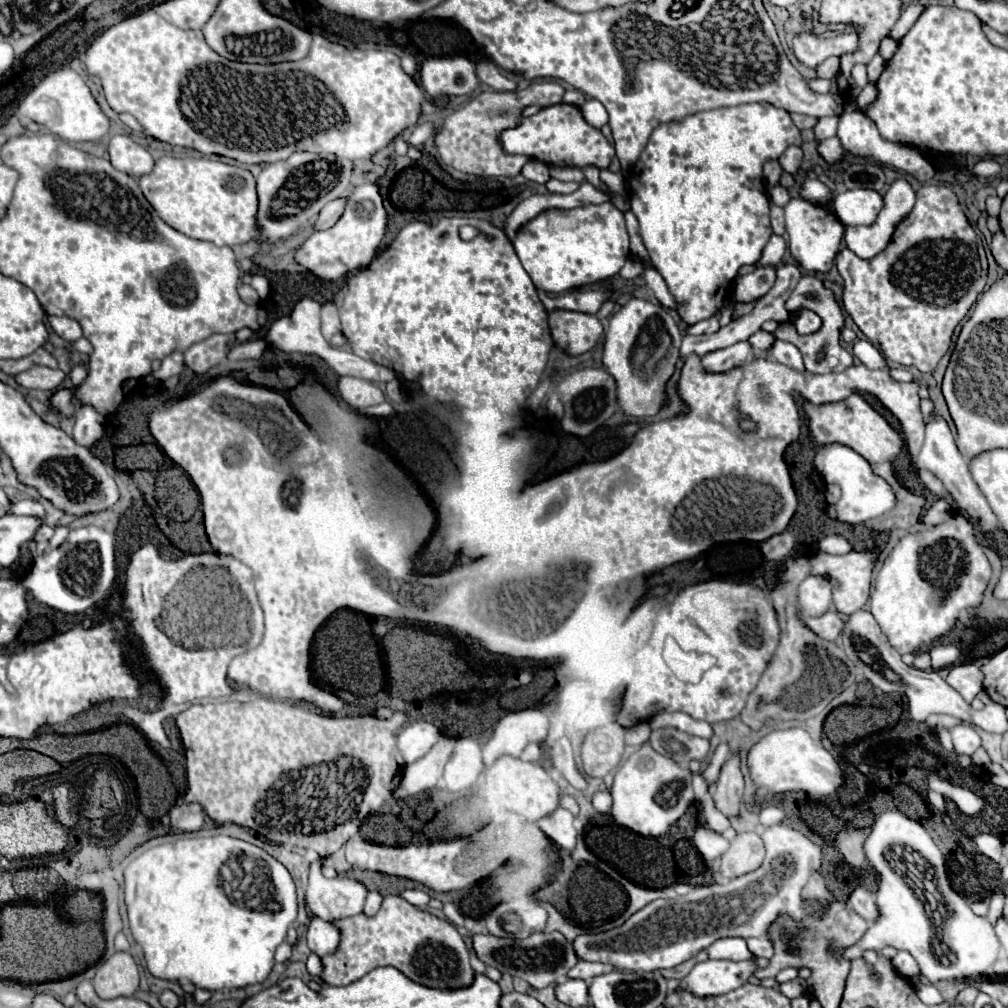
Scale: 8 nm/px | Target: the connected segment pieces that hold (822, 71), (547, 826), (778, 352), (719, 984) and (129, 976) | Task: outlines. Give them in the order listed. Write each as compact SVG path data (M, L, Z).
M836 56L834 58L828 58L828 64L820 64L816 68L816 74L820 78L834 78L838 74L838 58Z
M558 808L550 816L538 820L538 826L546 832L546 836L556 842L564 850L572 850L576 844L576 830L572 826L572 814L564 808Z
M774 340L774 344L770 346L770 350L768 350L768 354L774 358L774 360L778 360L778 362L782 362L782 364L788 364L790 368L796 368L796 370L804 370L804 362L802 362L802 356L800 356L800 352L798 352L798 348L794 346L794 344L790 344L790 342L786 342L786 340Z
M706 960L692 968L692 972L680 982L680 988L692 990L696 996L718 996L732 992L746 984L758 970L756 960Z
M116 952L100 964L92 984L100 998L134 996L138 990L138 966L128 952Z

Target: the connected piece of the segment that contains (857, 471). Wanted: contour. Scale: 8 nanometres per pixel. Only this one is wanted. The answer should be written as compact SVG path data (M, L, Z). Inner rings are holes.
M840 444L822 448L814 458L814 468L826 482L838 484L842 488L842 498L834 504L834 510L840 522L862 524L862 522L868 522L870 518L882 516L896 504L892 488L882 478L874 476L874 472L870 470L870 464L860 454L852 452L852 448L846 448Z

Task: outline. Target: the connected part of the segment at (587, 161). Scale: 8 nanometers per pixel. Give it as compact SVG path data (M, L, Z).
M574 104L546 106L538 114L520 120L516 128L502 130L498 140L506 154L522 154L556 168L574 168L574 166L608 168L610 160L614 158L612 144L604 138L604 134L598 128L590 126L584 120L580 108Z

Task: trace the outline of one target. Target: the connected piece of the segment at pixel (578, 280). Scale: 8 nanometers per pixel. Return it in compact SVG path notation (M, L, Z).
M610 202L542 212L518 230L512 244L534 286L550 294L562 294L616 276L630 252L624 214Z

